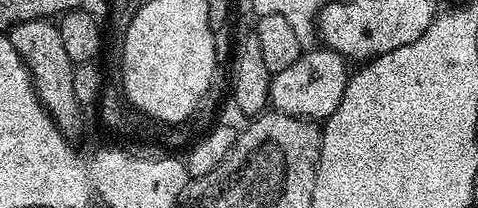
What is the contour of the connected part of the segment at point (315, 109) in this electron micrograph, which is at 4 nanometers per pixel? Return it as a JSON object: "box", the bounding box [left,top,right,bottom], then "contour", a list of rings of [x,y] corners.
{"box":[268,47,350,123],"contour":[[[327,47],[319,48],[309,53],[308,50],[301,52],[300,57],[286,67],[286,71],[272,74],[268,100],[275,112],[323,123],[330,115],[334,115],[334,111],[338,111],[338,103],[342,103],[342,95],[348,86],[350,65],[341,53],[335,53]]]}

